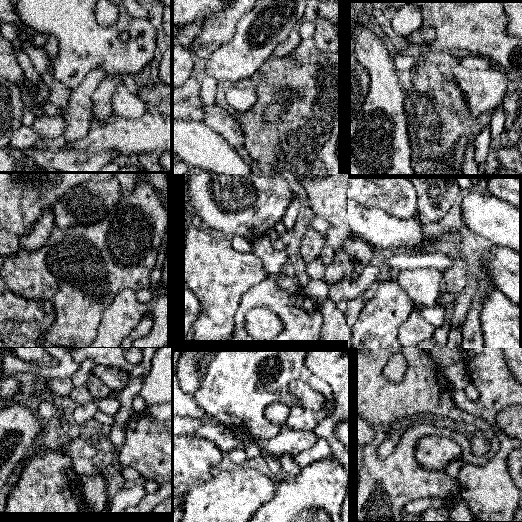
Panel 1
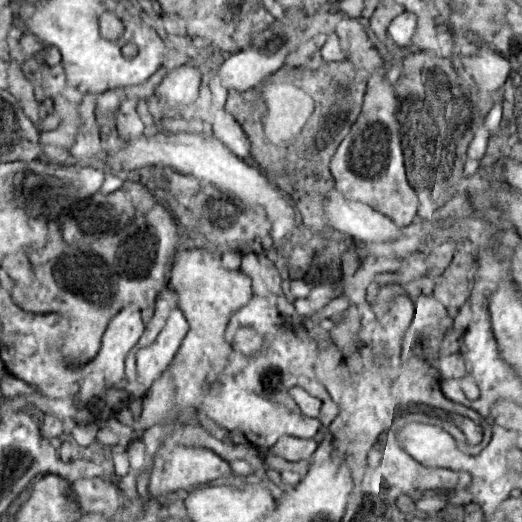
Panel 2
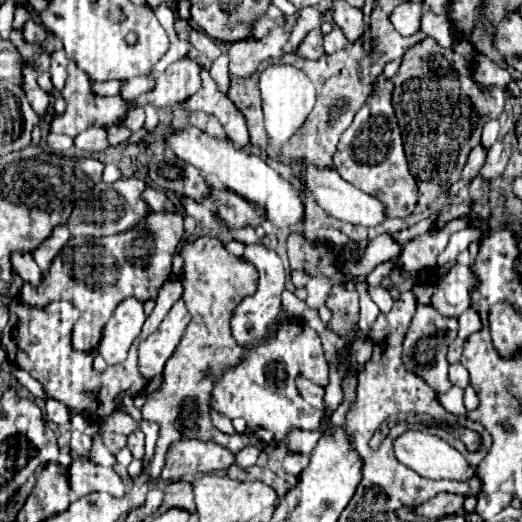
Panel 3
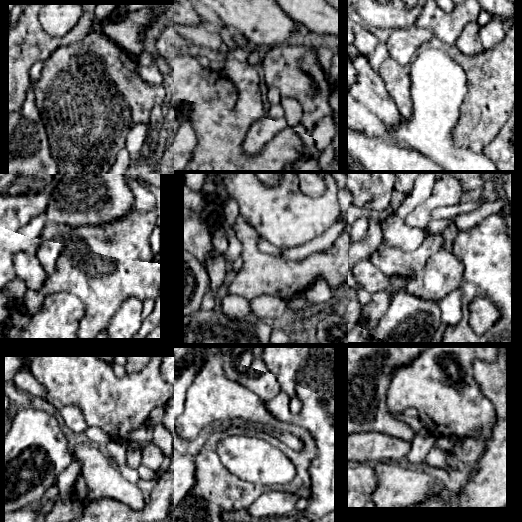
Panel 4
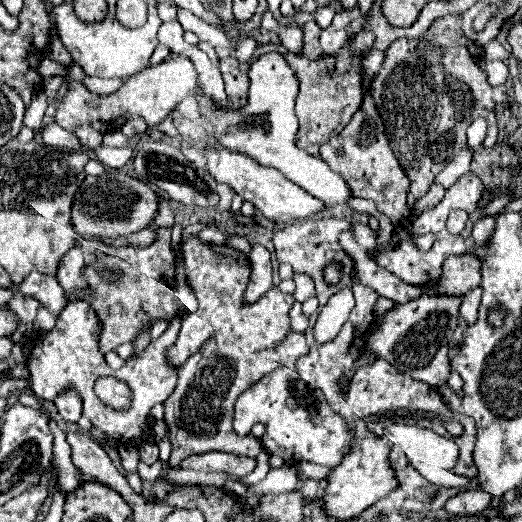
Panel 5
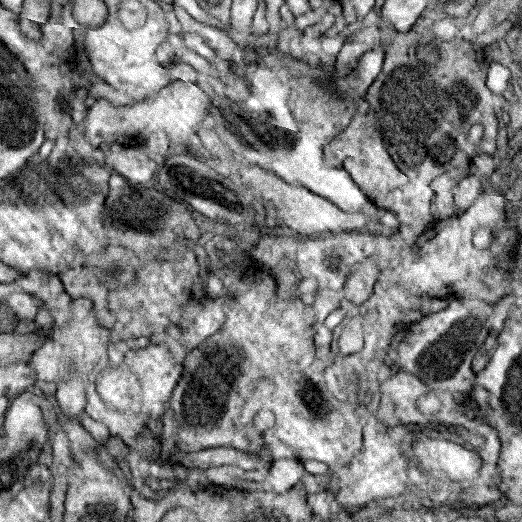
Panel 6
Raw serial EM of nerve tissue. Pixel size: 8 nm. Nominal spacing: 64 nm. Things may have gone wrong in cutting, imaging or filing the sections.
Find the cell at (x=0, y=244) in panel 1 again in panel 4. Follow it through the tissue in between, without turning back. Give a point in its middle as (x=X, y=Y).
(x=29, y=269)

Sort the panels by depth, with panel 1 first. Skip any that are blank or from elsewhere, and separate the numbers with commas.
1, 2, 3, 4, 5, 6

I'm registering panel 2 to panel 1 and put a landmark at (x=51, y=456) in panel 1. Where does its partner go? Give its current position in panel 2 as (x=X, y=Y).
(x=52, y=477)

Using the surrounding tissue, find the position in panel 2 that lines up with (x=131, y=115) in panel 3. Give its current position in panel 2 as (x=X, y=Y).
(x=129, y=125)

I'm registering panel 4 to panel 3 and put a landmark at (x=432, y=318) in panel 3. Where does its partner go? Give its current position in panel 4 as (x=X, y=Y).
(x=408, y=307)

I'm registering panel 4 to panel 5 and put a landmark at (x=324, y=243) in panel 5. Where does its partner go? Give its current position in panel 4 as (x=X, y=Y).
(x=312, y=68)

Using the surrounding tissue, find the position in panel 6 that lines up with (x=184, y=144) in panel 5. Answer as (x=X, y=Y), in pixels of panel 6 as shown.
(x=207, y=156)

